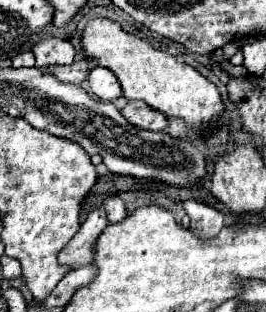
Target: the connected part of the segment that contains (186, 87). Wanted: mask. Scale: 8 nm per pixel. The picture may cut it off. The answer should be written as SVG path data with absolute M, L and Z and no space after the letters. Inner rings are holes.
M95 17L85 25L81 35L81 49L87 59L93 59L99 67L115 73L127 99L141 99L149 107L165 115L181 117L187 121L189 127L201 125L203 129L207 129L209 121L219 117L223 111L217 87L209 79L205 79L195 67L181 63L175 55L155 49L137 35L123 31L119 23L107 17Z

